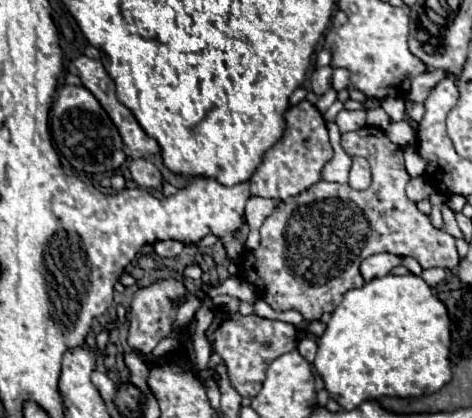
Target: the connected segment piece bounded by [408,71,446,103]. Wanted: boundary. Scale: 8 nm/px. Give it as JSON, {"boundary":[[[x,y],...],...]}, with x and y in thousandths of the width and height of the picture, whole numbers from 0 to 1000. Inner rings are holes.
{"boundary":[[[903,170],[903,175],[886,179],[886,184],[873,194],[873,213],[869,213],[869,222],[864,222],[864,237],[869,237],[869,242],[881,242],[881,246],[894,246],[894,242],[907,232],[907,222],[919,213],[919,203],[924,203],[928,194],[936,194],[941,184],[945,184],[941,170]]]}

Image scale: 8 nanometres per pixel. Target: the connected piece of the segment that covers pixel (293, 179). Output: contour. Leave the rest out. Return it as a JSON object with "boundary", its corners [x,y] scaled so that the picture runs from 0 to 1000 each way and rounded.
{"boundary":[[[636,242],[631,251],[614,256],[602,275],[602,289],[606,289],[602,323],[593,328],[593,337],[581,352],[572,352],[559,366],[551,400],[542,404],[542,414],[530,428],[534,467],[585,476],[585,481],[623,471],[636,457],[644,457],[678,433],[678,409],[682,409],[686,390],[703,376],[691,294],[661,246]]]}

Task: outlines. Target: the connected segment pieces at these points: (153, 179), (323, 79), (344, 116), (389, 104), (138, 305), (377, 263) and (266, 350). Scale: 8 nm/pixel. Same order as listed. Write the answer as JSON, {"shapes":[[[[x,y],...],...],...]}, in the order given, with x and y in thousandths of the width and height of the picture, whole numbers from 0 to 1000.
{"shapes":[[[[288,380],[288,385],[275,385],[275,414],[280,414],[280,428],[297,443],[297,447],[309,447],[309,452],[331,452],[347,438],[343,428],[343,414],[335,409],[335,400],[326,390],[318,390],[314,380]]],[[[678,160],[657,179],[661,218],[678,232],[699,213],[699,189],[703,189],[703,160]]],[[[725,261],[712,280],[712,299],[720,304],[725,318],[733,313],[758,313],[763,304],[775,299],[775,266],[733,266]]],[[[831,232],[831,237],[814,237],[814,242],[809,242],[809,261],[826,275],[831,289],[852,289],[856,275],[860,275],[856,242],[852,242],[852,237],[839,237],[839,232]]],[[[352,667],[352,672],[335,672],[335,677],[322,677],[318,687],[305,687],[305,691],[292,691],[284,701],[284,715],[280,715],[280,744],[271,754],[275,763],[275,801],[271,801],[271,825],[280,835],[297,835],[305,849],[318,849],[322,835],[335,825],[335,816],[343,806],[356,806],[360,792],[364,792],[364,773],[369,773],[369,758],[373,758],[373,739],[369,739],[369,725],[364,715],[369,711],[386,711],[394,706],[394,687],[373,672],[373,667]]],[[[801,605],[801,610],[784,610],[780,620],[771,620],[763,629],[763,653],[775,672],[788,672],[797,663],[814,663],[826,653],[831,639],[847,634],[852,620],[831,610],[831,605]]],[[[453,744],[453,768],[436,792],[436,811],[449,830],[449,844],[462,844],[479,873],[483,907],[492,926],[513,945],[538,955],[555,916],[564,907],[564,883],[568,873],[610,844],[623,840],[636,811],[636,797],[623,778],[602,773],[602,768],[576,768],[576,763],[555,763],[542,754],[513,754],[513,749],[483,749],[483,744]]]]}

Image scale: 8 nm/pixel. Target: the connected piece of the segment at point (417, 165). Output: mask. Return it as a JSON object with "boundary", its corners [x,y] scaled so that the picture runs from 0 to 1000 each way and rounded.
{"boundary":[[[873,352],[873,356],[864,356],[864,361],[856,361],[860,366],[860,409],[864,409],[864,419],[869,423],[890,423],[898,409],[903,409],[903,385],[886,371],[886,361]]]}

